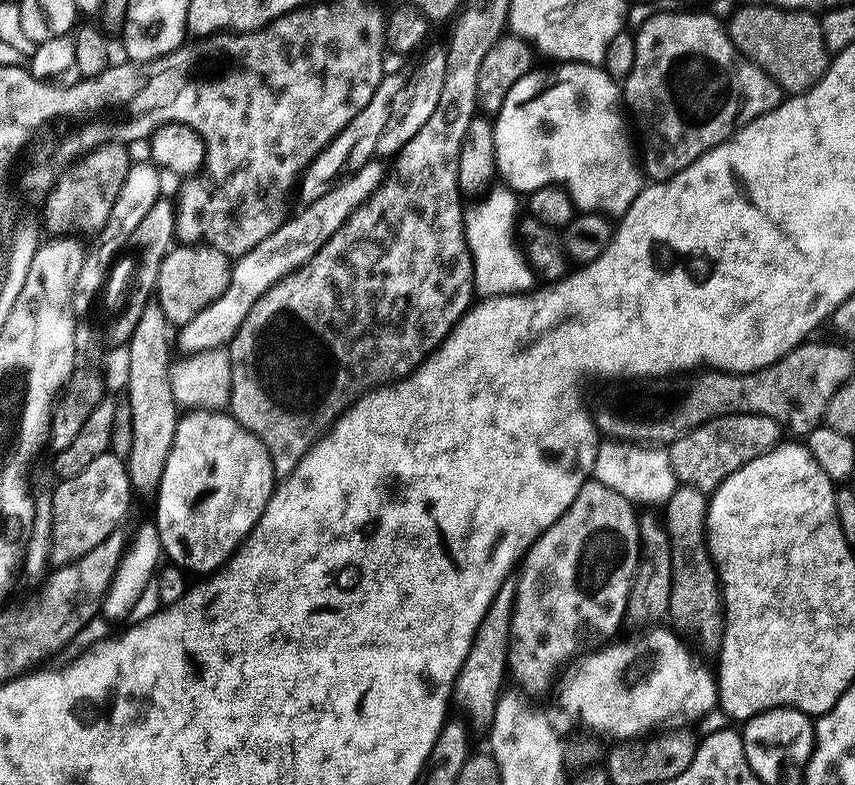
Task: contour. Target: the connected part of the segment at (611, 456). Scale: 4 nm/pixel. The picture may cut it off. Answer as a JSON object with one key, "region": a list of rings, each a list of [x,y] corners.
{"region":[[[615,438],[604,443],[596,449],[596,461],[592,467],[595,480],[633,502],[654,502],[658,506],[668,501],[670,494],[678,487],[678,481],[663,447],[639,446]]]}

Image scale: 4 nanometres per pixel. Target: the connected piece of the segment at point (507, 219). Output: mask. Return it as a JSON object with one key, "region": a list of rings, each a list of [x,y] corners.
{"region":[[[499,187],[472,209],[469,207],[464,214],[464,239],[471,253],[474,288],[484,298],[527,293],[533,287],[532,276],[534,280],[534,269],[518,243],[517,193],[507,187]]]}

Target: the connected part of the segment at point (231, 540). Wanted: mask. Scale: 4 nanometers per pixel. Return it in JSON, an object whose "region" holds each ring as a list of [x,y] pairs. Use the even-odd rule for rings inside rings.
{"region":[[[192,410],[177,419],[172,449],[163,465],[154,517],[163,555],[185,573],[211,574],[244,543],[266,510],[274,491],[272,458],[264,443],[227,411]]]}

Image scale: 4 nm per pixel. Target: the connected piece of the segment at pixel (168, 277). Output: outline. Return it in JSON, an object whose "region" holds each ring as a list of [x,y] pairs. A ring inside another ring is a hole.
{"region":[[[184,242],[165,254],[157,276],[154,296],[164,311],[165,318],[176,326],[190,322],[203,308],[220,297],[232,280],[230,257],[222,250],[203,242]]]}

